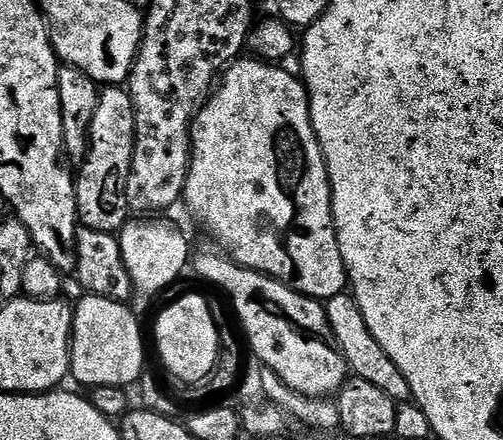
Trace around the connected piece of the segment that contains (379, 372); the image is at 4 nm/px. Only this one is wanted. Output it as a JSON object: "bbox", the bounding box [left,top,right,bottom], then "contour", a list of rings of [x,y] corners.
{"bbox":[324,293,410,404],"contour":[[[342,293],[328,300],[324,304],[325,316],[329,322],[329,328],[333,334],[333,342],[341,356],[345,359],[346,368],[356,378],[363,381],[371,381],[371,385],[376,385],[378,389],[383,389],[387,397],[391,397],[394,403],[399,404],[406,402],[410,398],[409,386],[399,373],[399,369],[387,357],[383,345],[371,337],[371,329],[367,329],[367,321],[363,321],[363,313],[359,305],[348,294]]]}

